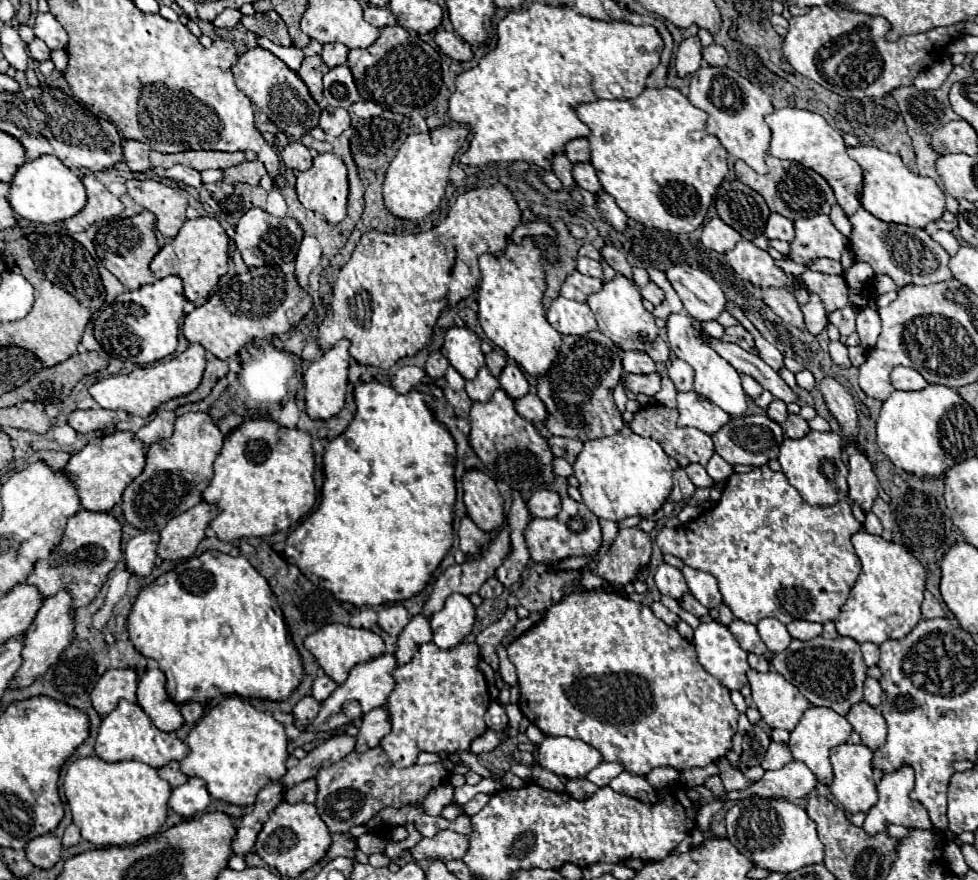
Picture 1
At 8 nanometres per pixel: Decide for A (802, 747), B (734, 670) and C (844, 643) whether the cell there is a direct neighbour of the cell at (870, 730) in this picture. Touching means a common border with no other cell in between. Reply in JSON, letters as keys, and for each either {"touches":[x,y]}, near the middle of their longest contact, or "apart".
{"A":{"touches":[849,722]},"B":"apart","C":{"touches":[851,706]}}

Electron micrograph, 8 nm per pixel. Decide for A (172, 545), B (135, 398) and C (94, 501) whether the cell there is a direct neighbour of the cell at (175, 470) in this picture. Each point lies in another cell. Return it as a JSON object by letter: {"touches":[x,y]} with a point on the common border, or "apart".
{"A":{"touches":[179,514]},"B":"apart","C":{"touches":[136,476]}}

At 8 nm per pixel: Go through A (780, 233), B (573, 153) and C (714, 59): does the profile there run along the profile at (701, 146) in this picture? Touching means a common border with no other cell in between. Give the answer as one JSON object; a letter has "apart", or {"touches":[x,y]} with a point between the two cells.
{"A":"apart","B":{"touches":[588,147]},"C":"apart"}

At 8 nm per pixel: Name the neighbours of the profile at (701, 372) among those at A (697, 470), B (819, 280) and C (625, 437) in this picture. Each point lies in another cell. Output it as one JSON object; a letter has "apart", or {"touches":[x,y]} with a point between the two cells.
{"A":"apart","B":"apart","C":"apart"}

